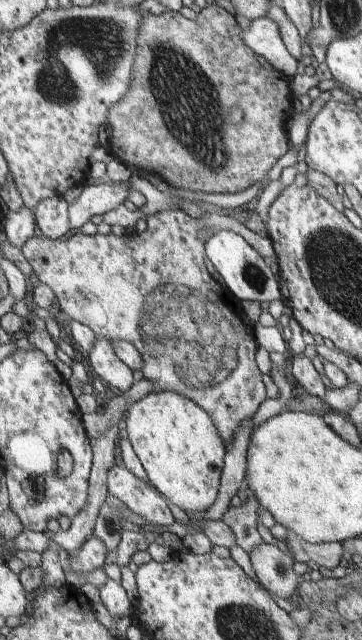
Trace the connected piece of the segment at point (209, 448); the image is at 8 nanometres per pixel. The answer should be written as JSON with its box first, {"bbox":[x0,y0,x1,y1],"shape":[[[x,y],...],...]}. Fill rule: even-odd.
{"bbox":[127,391,228,514],"shape":[[[155,391],[127,411],[129,439],[153,485],[188,514],[207,512],[222,490],[228,445],[213,414],[176,391]]]}

